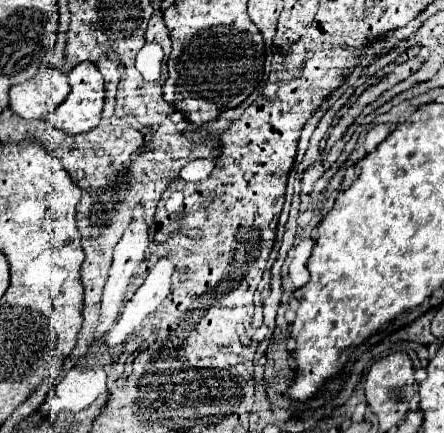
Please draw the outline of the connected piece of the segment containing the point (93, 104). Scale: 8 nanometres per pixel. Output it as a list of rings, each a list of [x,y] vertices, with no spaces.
[[[81,62],[67,78],[71,92],[47,120],[67,134],[83,134],[93,130],[101,120],[105,98],[103,76],[93,62]]]

